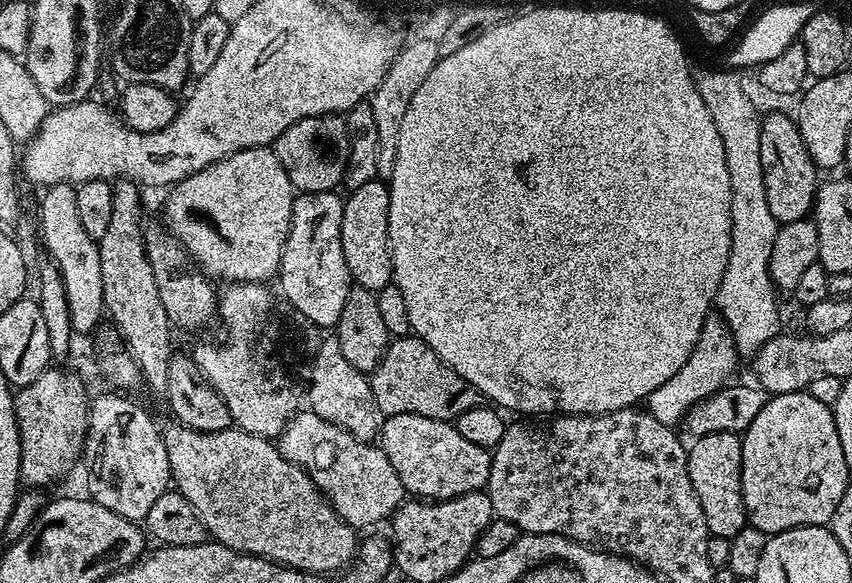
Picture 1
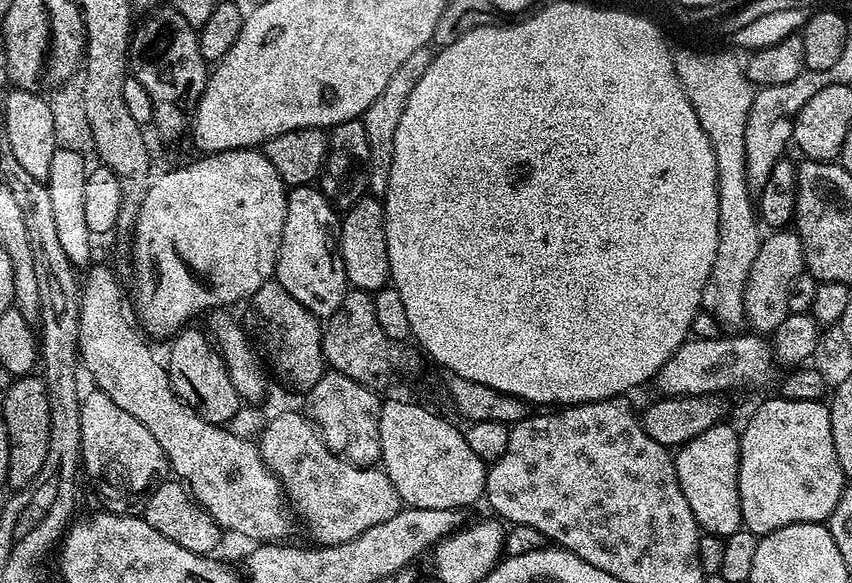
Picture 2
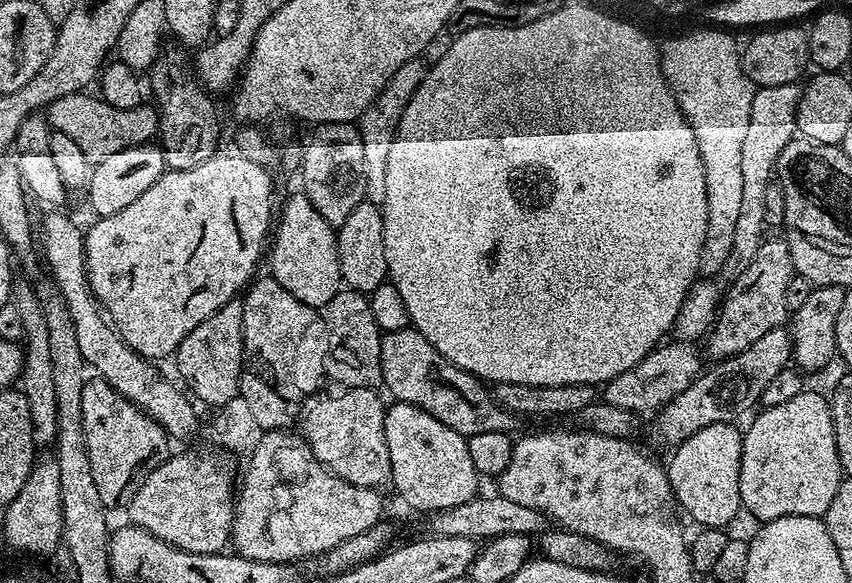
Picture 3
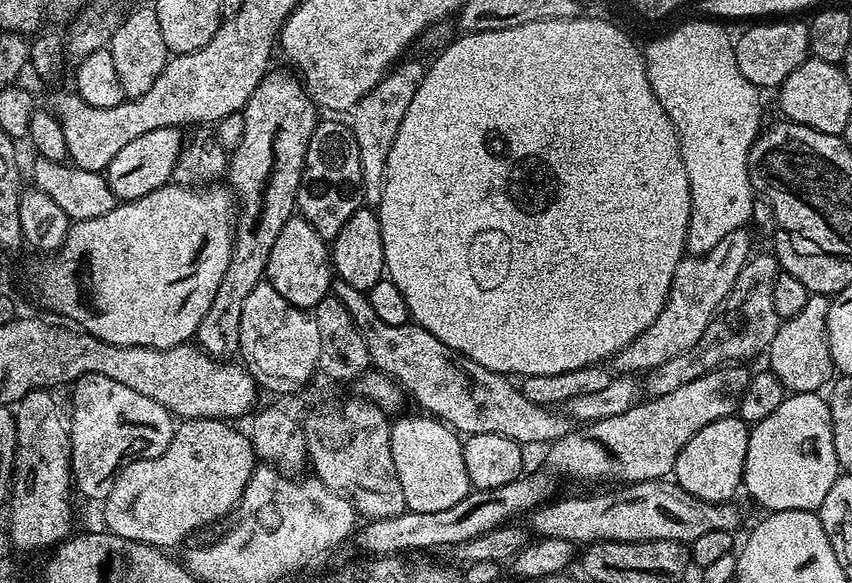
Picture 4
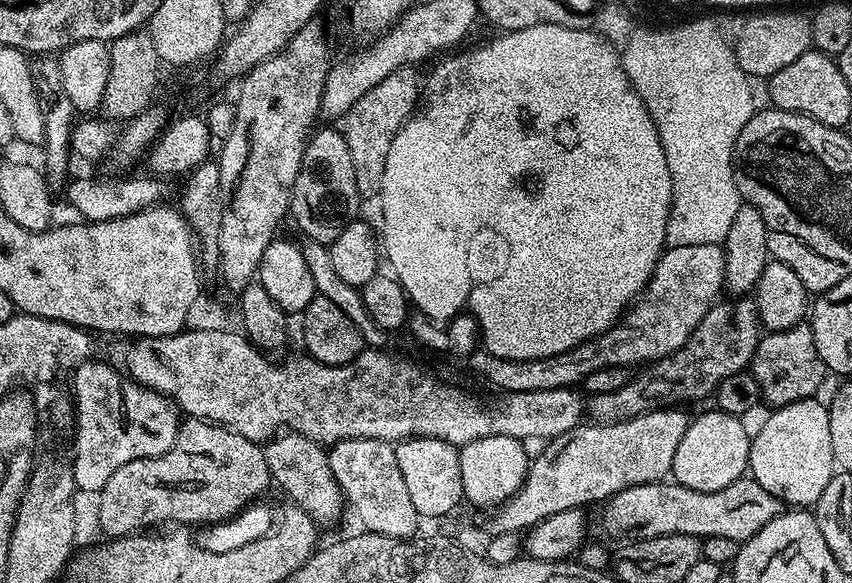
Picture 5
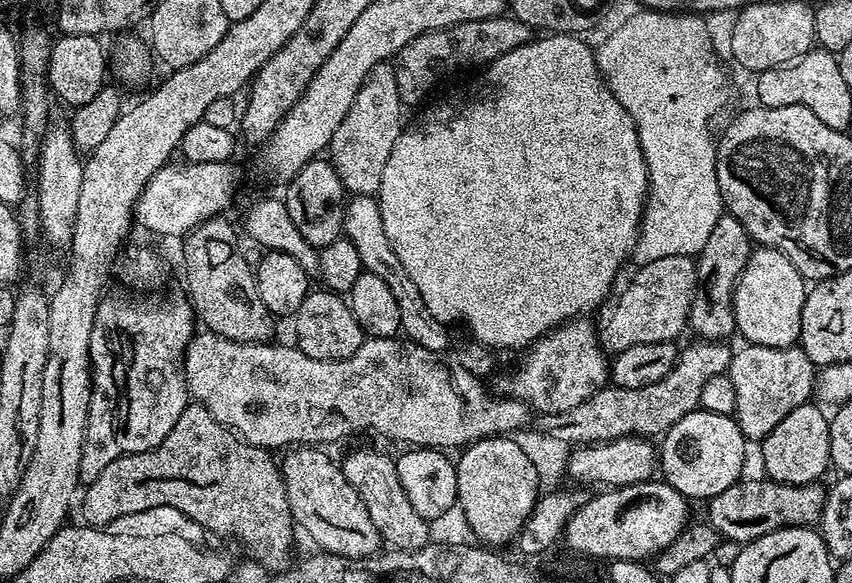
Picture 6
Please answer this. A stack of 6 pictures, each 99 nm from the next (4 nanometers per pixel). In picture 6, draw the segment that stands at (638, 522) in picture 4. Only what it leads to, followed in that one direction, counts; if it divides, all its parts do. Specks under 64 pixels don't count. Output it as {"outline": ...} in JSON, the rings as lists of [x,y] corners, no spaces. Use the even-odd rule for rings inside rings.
{"outline":[[[741,478],[737,480],[734,486],[722,490],[722,494],[718,494],[713,500],[707,501],[707,523],[713,524],[725,541],[737,540],[737,545],[743,546],[750,543],[751,540],[757,540],[766,534],[770,534],[774,530],[782,530],[783,528],[807,528],[815,525],[819,521],[820,515],[824,512],[826,488],[823,483],[783,484],[777,480],[769,480],[767,478],[761,478],[761,480],[748,479]]]}

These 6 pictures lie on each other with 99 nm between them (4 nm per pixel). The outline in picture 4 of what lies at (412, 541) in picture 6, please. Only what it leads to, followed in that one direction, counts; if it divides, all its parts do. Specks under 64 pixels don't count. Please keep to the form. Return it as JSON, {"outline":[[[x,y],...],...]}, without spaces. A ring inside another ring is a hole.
{"outline":[[[363,398],[344,400],[341,404],[328,404],[308,417],[303,417],[305,446],[310,468],[313,468],[315,479],[330,490],[348,497],[356,505],[357,513],[368,520],[394,518],[406,511],[402,498],[402,482],[398,482],[398,474],[394,470],[394,458],[390,454],[390,420],[384,410],[369,404]]]}

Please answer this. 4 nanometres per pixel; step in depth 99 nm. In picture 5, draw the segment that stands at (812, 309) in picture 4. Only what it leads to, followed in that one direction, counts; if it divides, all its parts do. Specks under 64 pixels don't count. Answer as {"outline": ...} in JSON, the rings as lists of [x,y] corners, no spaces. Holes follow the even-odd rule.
{"outline":[[[801,322],[781,332],[761,335],[756,353],[752,355],[750,371],[758,382],[765,405],[793,404],[799,400],[815,397],[819,393],[816,391],[824,384],[826,369],[822,358],[818,358],[818,346],[814,346],[811,323]]]}

